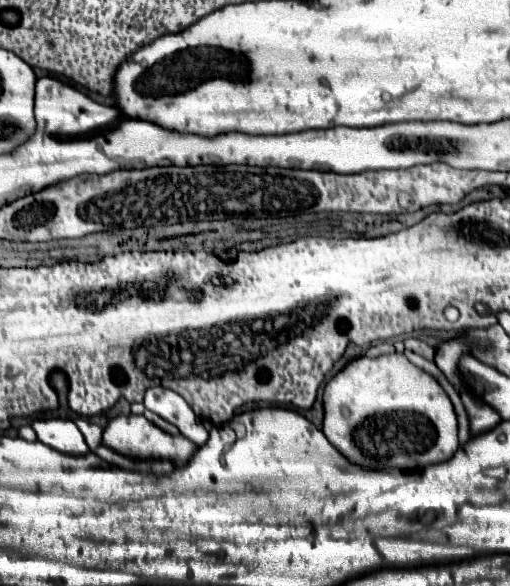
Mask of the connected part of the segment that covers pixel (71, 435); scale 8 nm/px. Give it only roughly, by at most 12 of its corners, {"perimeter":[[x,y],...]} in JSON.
{"perimeter":[[35,420],[39,442],[59,452],[89,452],[73,420]]}

